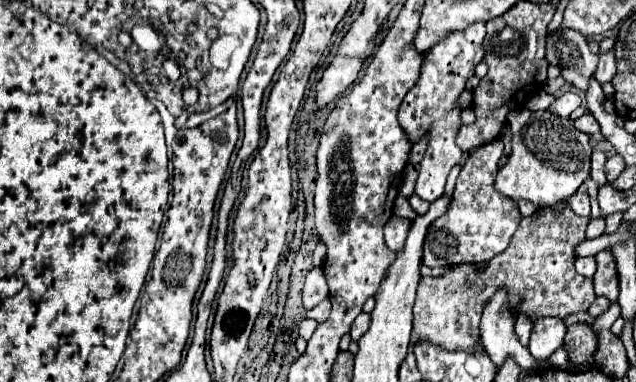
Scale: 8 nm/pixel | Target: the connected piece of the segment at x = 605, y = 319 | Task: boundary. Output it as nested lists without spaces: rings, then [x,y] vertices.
[[[614,301],[606,313],[602,313],[600,317],[596,317],[594,329],[610,329],[610,325],[612,325],[618,317],[620,317],[620,307],[618,307],[618,303]]]

